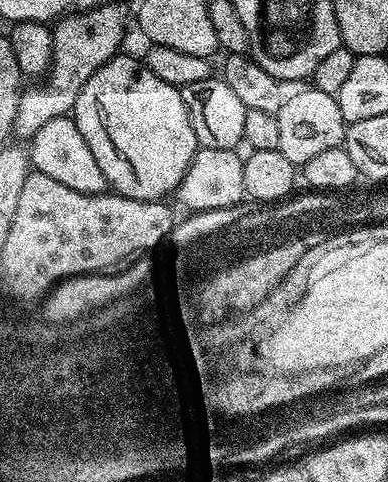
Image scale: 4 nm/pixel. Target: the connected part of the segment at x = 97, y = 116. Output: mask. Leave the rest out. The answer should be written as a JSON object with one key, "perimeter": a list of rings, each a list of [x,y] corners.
{"perimeter":[[[118,55],[99,67],[99,71],[87,79],[83,91],[79,91],[71,116],[79,127],[79,135],[83,135],[87,147],[91,147],[91,155],[95,155],[95,163],[99,163],[106,182],[123,197],[159,201],[168,198],[168,193],[169,196],[176,194],[199,148],[180,88],[159,79],[138,58],[136,61],[133,57]]]}

